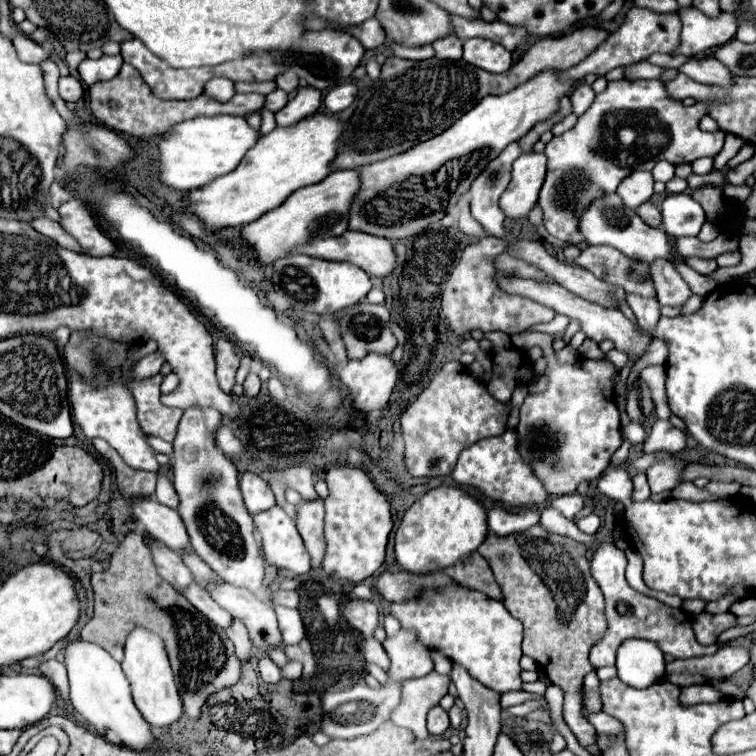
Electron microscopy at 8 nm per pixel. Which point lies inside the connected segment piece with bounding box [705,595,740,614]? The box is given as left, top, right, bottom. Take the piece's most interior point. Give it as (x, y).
(722, 605)

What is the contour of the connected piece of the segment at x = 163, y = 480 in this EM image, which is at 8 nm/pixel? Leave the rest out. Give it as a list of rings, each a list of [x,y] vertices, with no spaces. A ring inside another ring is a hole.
[[[158,475],[158,483],[156,483],[156,499],[158,503],[162,503],[166,507],[176,509],[178,507],[178,495],[172,487],[172,481],[166,475]]]

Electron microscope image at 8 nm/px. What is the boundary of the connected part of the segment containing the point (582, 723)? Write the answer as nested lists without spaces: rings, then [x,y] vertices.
[[[534,525],[532,529],[528,529],[524,533],[510,535],[510,537],[488,535],[486,541],[478,547],[478,553],[484,555],[484,559],[490,563],[494,577],[496,577],[498,585],[502,587],[506,609],[524,625],[522,653],[532,657],[544,669],[544,673],[552,679],[554,685],[562,687],[562,691],[564,691],[564,719],[566,719],[570,731],[576,735],[578,743],[586,751],[590,751],[592,755],[598,755],[600,751],[594,747],[596,745],[594,743],[596,729],[580,715],[580,709],[582,709],[580,687],[582,687],[584,675],[594,669],[588,661],[588,651],[606,631],[606,619],[604,619],[604,597],[590,575],[586,547],[570,537],[550,535],[540,525]]]

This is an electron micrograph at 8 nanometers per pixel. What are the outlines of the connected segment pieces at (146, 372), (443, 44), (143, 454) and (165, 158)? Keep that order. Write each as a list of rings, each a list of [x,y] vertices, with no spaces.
[[[150,353],[146,355],[144,359],[140,359],[136,365],[134,365],[134,375],[136,379],[142,379],[142,377],[152,377],[160,371],[160,367],[164,365],[164,357],[160,353]]]
[[[456,35],[438,39],[436,43],[432,43],[432,47],[438,59],[462,59],[462,41]]]
[[[66,367],[66,371],[68,371],[68,399],[72,403],[72,417],[82,427],[84,435],[90,439],[100,437],[108,441],[124,459],[124,463],[128,463],[132,469],[156,473],[160,469],[156,461],[156,451],[152,451],[152,447],[146,441],[146,435],[140,431],[140,425],[136,423],[136,404],[129,390],[118,383],[108,385],[106,389],[94,389],[84,385],[78,373],[72,371],[70,367]]]
[[[240,115],[196,117],[168,129],[158,137],[158,179],[180,191],[190,191],[234,171],[244,153],[256,143],[258,131],[248,127]]]

